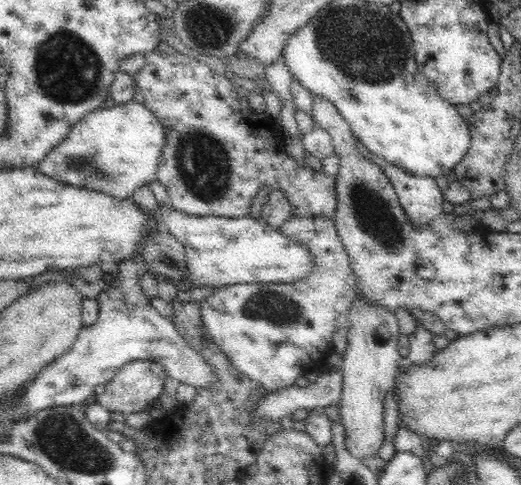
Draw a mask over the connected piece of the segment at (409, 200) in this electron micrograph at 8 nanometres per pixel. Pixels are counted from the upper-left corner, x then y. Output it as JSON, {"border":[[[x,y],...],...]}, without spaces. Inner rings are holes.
{"border":[[[358,142],[358,146],[361,154],[380,166],[386,176],[390,178],[408,219],[416,225],[421,225],[445,212],[443,207],[446,201],[444,191],[434,177],[412,175],[398,166],[385,162],[378,155],[372,155],[362,143]]]}

